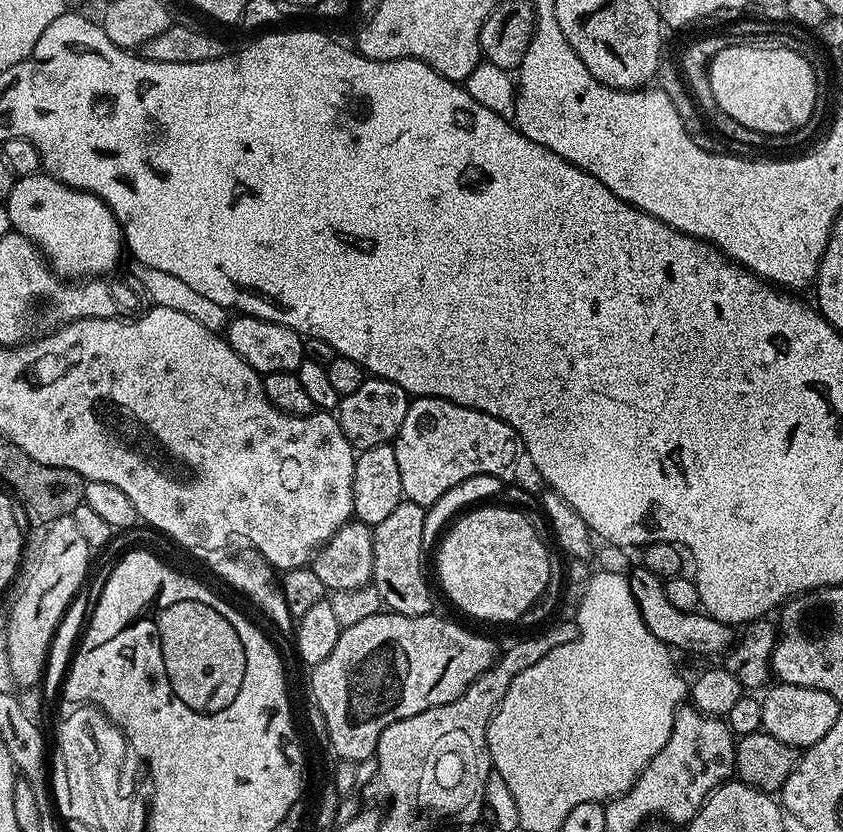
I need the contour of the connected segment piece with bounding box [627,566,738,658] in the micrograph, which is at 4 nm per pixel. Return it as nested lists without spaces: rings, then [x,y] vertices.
[[[636,566],[633,572],[627,573],[627,578],[630,582],[630,590],[634,594],[634,602],[638,602],[642,622],[646,622],[650,634],[654,634],[654,638],[667,644],[669,649],[681,648],[684,652],[697,652],[700,656],[717,656],[720,658],[736,643],[738,632],[733,625],[715,620],[714,617],[700,610],[695,612],[677,610],[670,602],[670,598],[666,598],[664,581],[650,570],[646,570],[643,566]]]

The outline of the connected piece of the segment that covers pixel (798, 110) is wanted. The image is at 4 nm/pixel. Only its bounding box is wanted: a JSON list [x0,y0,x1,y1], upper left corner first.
[708,43,816,138]

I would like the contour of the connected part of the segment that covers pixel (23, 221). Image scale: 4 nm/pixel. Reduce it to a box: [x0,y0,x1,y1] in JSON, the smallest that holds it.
[6,174,122,277]

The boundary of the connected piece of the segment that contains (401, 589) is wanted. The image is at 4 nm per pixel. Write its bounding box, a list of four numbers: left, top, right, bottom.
[372,499,433,616]

